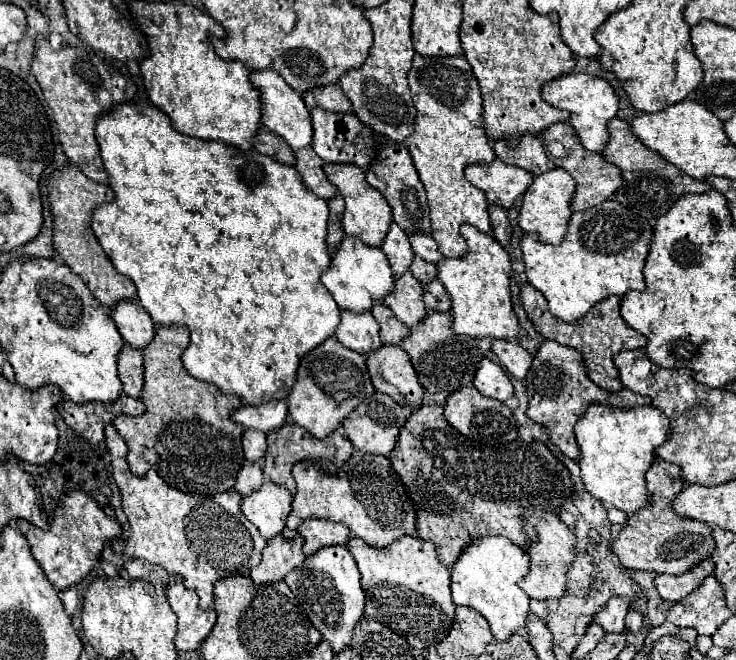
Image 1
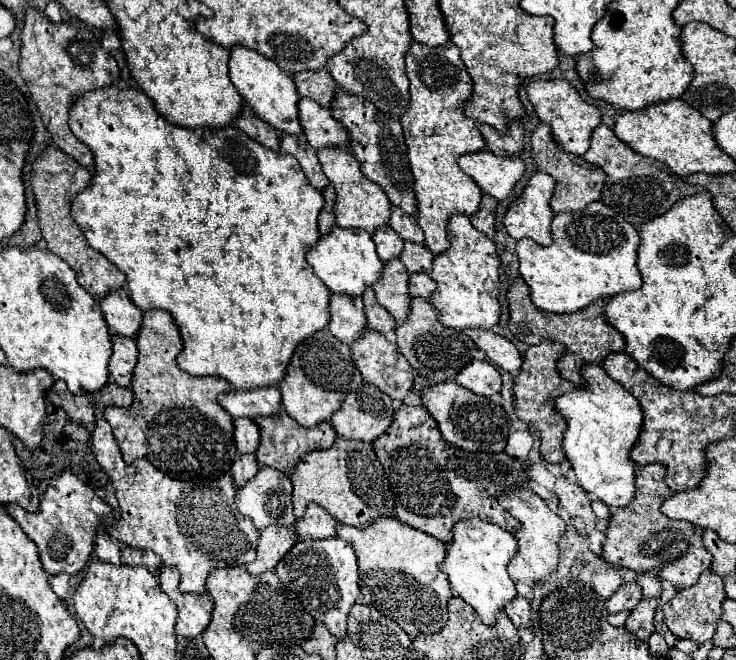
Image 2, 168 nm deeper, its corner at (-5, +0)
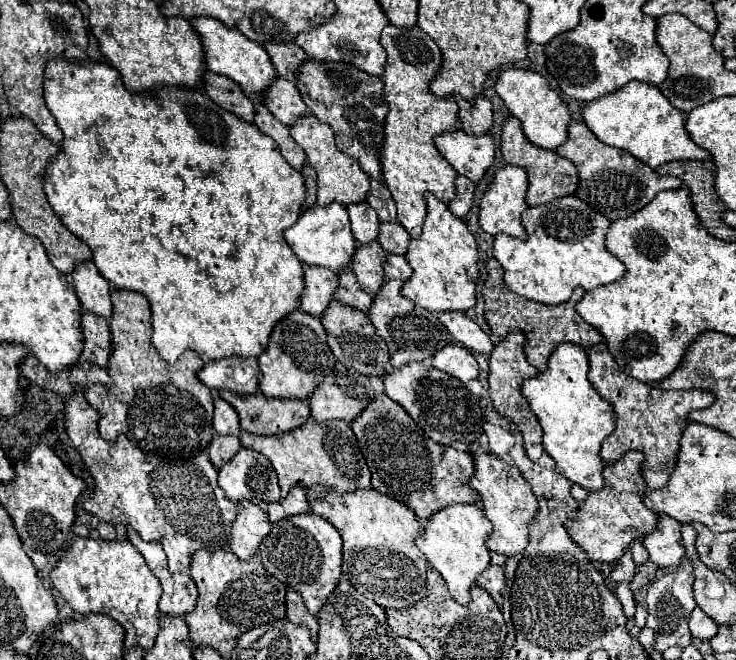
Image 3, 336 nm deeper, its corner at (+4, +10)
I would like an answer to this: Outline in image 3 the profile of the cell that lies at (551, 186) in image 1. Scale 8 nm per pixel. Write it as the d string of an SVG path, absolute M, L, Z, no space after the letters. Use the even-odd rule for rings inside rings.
M505 166L503 170L499 170L479 204L481 228L493 236L503 232L503 234L511 234L515 238L527 238L527 230L521 222L521 214L529 208L529 204L525 200L527 190L529 190L529 180L527 180L527 172L521 170L521 166Z

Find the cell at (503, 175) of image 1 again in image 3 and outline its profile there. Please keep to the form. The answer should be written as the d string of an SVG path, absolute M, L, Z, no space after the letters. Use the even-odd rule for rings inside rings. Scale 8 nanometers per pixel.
M461 130L435 138L437 150L463 176L479 182L495 164L495 142L491 134L471 136Z

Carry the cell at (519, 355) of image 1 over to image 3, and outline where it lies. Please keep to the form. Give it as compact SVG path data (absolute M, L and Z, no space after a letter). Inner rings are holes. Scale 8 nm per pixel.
M445 312L445 314L439 314L439 320L465 348L485 356L493 352L495 344L491 342L491 338L481 330L477 322L473 322L463 312Z

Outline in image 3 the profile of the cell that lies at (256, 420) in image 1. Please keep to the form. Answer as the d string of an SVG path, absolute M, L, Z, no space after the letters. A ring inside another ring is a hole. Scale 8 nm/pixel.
M223 358L221 362L207 362L197 376L211 390L231 390L235 394L247 396L259 390L259 374L261 374L259 364L253 358Z

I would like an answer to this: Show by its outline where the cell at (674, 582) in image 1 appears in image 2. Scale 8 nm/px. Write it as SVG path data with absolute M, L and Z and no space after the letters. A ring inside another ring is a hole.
M690 546L678 560L672 560L660 570L660 578L672 582L678 590L690 588L698 582L698 576L712 566L712 556L706 548Z

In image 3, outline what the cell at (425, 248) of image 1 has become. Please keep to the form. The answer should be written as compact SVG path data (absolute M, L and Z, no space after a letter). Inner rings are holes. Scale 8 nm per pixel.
M371 180L371 190L367 194L367 202L375 208L381 222L397 222L395 202L393 202L389 190L385 186L381 186L381 182Z

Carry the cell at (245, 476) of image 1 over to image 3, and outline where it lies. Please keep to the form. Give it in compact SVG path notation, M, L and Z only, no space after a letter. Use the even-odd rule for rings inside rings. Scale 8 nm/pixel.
M215 436L213 442L209 444L207 454L209 454L211 462L219 468L225 462L229 462L237 454L239 448L241 448L241 442L237 436Z

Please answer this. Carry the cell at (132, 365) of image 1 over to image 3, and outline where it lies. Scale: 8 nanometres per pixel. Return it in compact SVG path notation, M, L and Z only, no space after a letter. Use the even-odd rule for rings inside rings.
M83 312L81 326L83 326L83 334L85 334L83 358L101 368L107 368L111 352L113 352L109 322L101 316L95 316L93 312Z

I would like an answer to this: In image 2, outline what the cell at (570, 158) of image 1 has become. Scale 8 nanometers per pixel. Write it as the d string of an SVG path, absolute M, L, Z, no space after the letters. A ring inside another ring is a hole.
M538 124L534 128L530 144L532 144L532 160L534 160L536 170L548 172L556 180L556 186L554 186L554 192L552 192L552 198L550 198L550 206L552 206L554 214L568 212L568 210L570 212L582 210L582 208L586 208L586 204L600 198L606 174L600 168L596 168L592 164L586 164L580 156L574 156L574 154L568 154L568 152L560 150L558 144L552 140L548 124Z

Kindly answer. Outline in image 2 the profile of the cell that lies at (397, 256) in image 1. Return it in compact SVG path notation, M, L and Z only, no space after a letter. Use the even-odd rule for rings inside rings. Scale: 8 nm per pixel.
M390 226L376 228L376 232L372 234L372 240L376 244L376 252L378 252L378 258L382 262L388 262L392 258L398 258L400 252L402 252L404 240Z

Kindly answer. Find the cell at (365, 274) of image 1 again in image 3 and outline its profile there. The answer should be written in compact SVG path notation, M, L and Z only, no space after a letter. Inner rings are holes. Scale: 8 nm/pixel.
M333 202L333 204L325 206L325 208L315 204L309 210L305 210L299 216L297 224L285 230L285 240L287 240L287 244L291 246L291 250L297 254L297 258L303 264L325 266L335 274L339 274L341 268L351 264L351 260L355 256L355 250L357 250L357 240L355 240L353 230L351 230L349 214L337 202Z

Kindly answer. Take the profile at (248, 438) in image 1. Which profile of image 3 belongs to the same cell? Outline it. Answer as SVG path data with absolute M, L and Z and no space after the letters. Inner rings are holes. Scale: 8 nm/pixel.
M223 398L215 400L215 414L213 414L213 428L217 434L233 434L239 436L241 428L239 428L239 416L233 410L233 406L229 402L225 402Z

